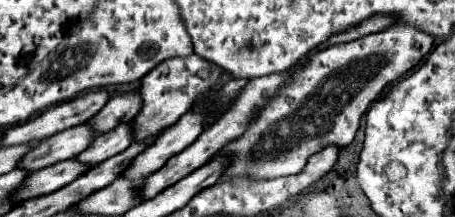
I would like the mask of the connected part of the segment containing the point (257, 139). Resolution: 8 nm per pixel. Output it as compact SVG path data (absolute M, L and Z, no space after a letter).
M393 24L383 32L375 32L345 44L335 44L313 54L307 66L297 68L291 74L291 80L287 80L287 84L279 88L269 104L259 110L257 118L251 120L243 136L237 138L239 144L233 148L231 142L227 152L221 148L215 154L227 154L231 160L219 180L229 180L235 176L271 180L299 174L309 156L315 152L327 146L349 146L359 130L361 116L387 86L399 82L413 66L417 66L431 46L433 36Z

